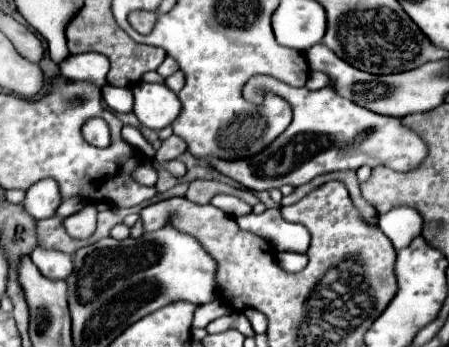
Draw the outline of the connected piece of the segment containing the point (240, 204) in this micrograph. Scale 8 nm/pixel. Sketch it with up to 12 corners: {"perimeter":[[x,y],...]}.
{"perimeter":[[215,195],[211,205],[227,211],[231,217],[251,211],[235,195]]}

